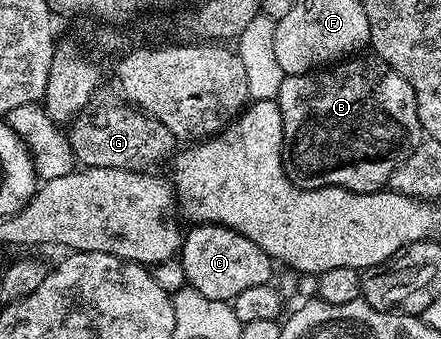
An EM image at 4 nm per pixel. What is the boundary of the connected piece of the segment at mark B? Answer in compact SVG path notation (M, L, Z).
M345 58L328 70L282 75L275 97L283 114L283 159L289 181L301 188L345 188L349 192L380 192L407 154L423 139L415 90L391 66L376 58Z

